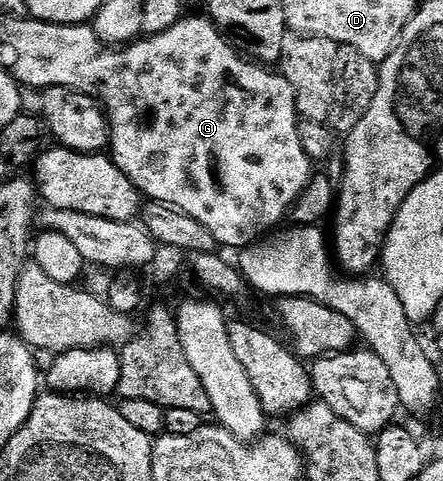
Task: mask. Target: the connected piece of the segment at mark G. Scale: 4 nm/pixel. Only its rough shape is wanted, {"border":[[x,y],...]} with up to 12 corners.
{"border":[[184,16],[40,22],[16,80],[95,98],[144,198],[238,251],[313,176],[295,89]]}

